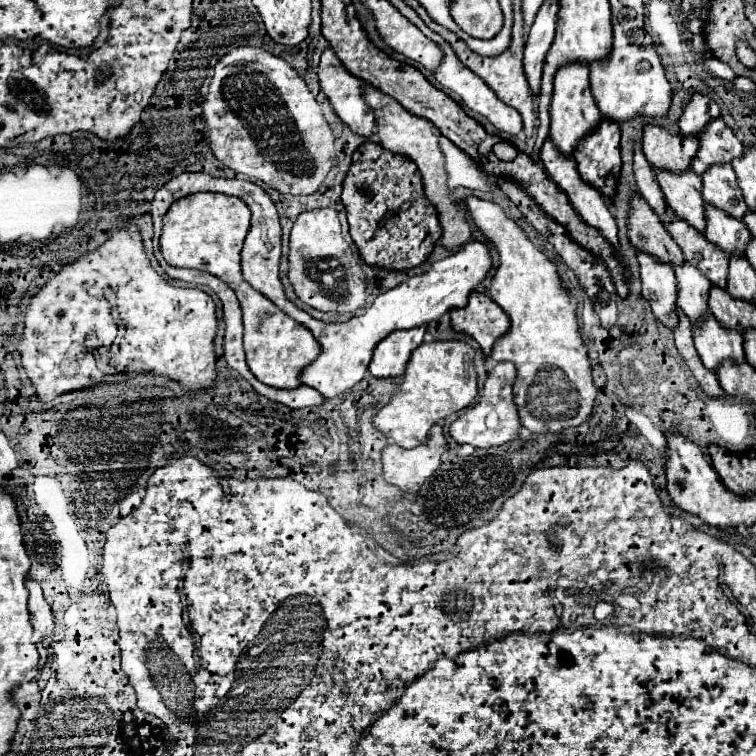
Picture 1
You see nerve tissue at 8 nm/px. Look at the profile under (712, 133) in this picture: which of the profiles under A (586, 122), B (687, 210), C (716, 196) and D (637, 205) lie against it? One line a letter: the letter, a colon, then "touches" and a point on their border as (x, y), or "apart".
A: apart
B: touches (695, 173)
C: touches (715, 165)
D: apart

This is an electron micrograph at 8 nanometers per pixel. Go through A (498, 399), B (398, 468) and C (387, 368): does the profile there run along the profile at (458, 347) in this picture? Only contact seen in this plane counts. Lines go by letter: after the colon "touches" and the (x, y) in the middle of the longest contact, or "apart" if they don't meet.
A: touches (467, 407)
B: touches (419, 443)
C: touches (408, 360)

